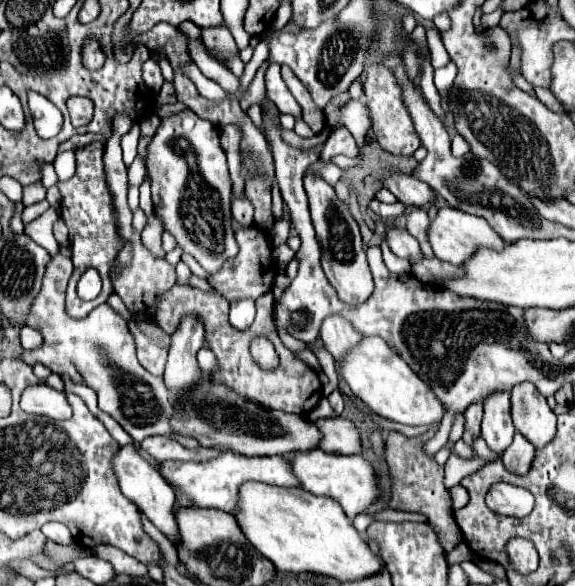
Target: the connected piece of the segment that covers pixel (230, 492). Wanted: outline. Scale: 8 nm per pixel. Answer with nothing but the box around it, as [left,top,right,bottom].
[160,453,298,513]

